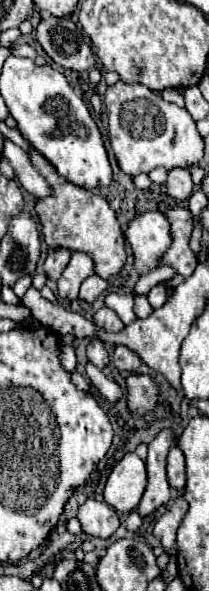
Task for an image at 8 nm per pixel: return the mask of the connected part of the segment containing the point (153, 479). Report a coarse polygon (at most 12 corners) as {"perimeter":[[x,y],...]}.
{"perimeter":[[171,429],[149,443],[141,517],[171,499],[165,465]]}

